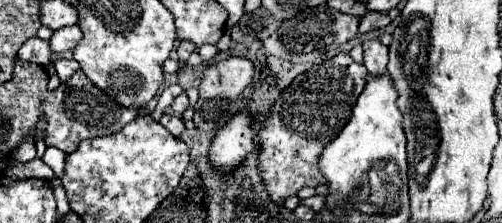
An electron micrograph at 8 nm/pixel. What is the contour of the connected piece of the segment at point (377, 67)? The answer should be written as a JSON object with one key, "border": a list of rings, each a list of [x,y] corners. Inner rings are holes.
{"border":[[[366,40],[364,44],[364,66],[370,76],[382,76],[388,64],[388,48],[380,40]]]}

